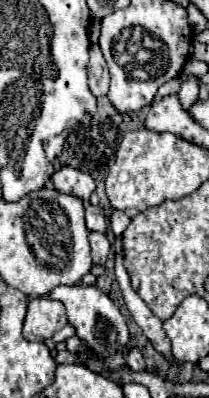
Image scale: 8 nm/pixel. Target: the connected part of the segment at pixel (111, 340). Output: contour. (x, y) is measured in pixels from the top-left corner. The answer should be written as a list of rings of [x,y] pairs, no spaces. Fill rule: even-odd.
[[[58,285],[50,295],[50,299],[62,301],[66,311],[68,311],[68,321],[70,325],[76,327],[76,335],[84,339],[84,343],[94,349],[100,355],[110,355],[114,351],[126,351],[130,345],[130,335],[128,335],[128,325],[124,315],[118,311],[118,307],[108,299],[106,293],[98,291],[96,287],[88,285]]]

